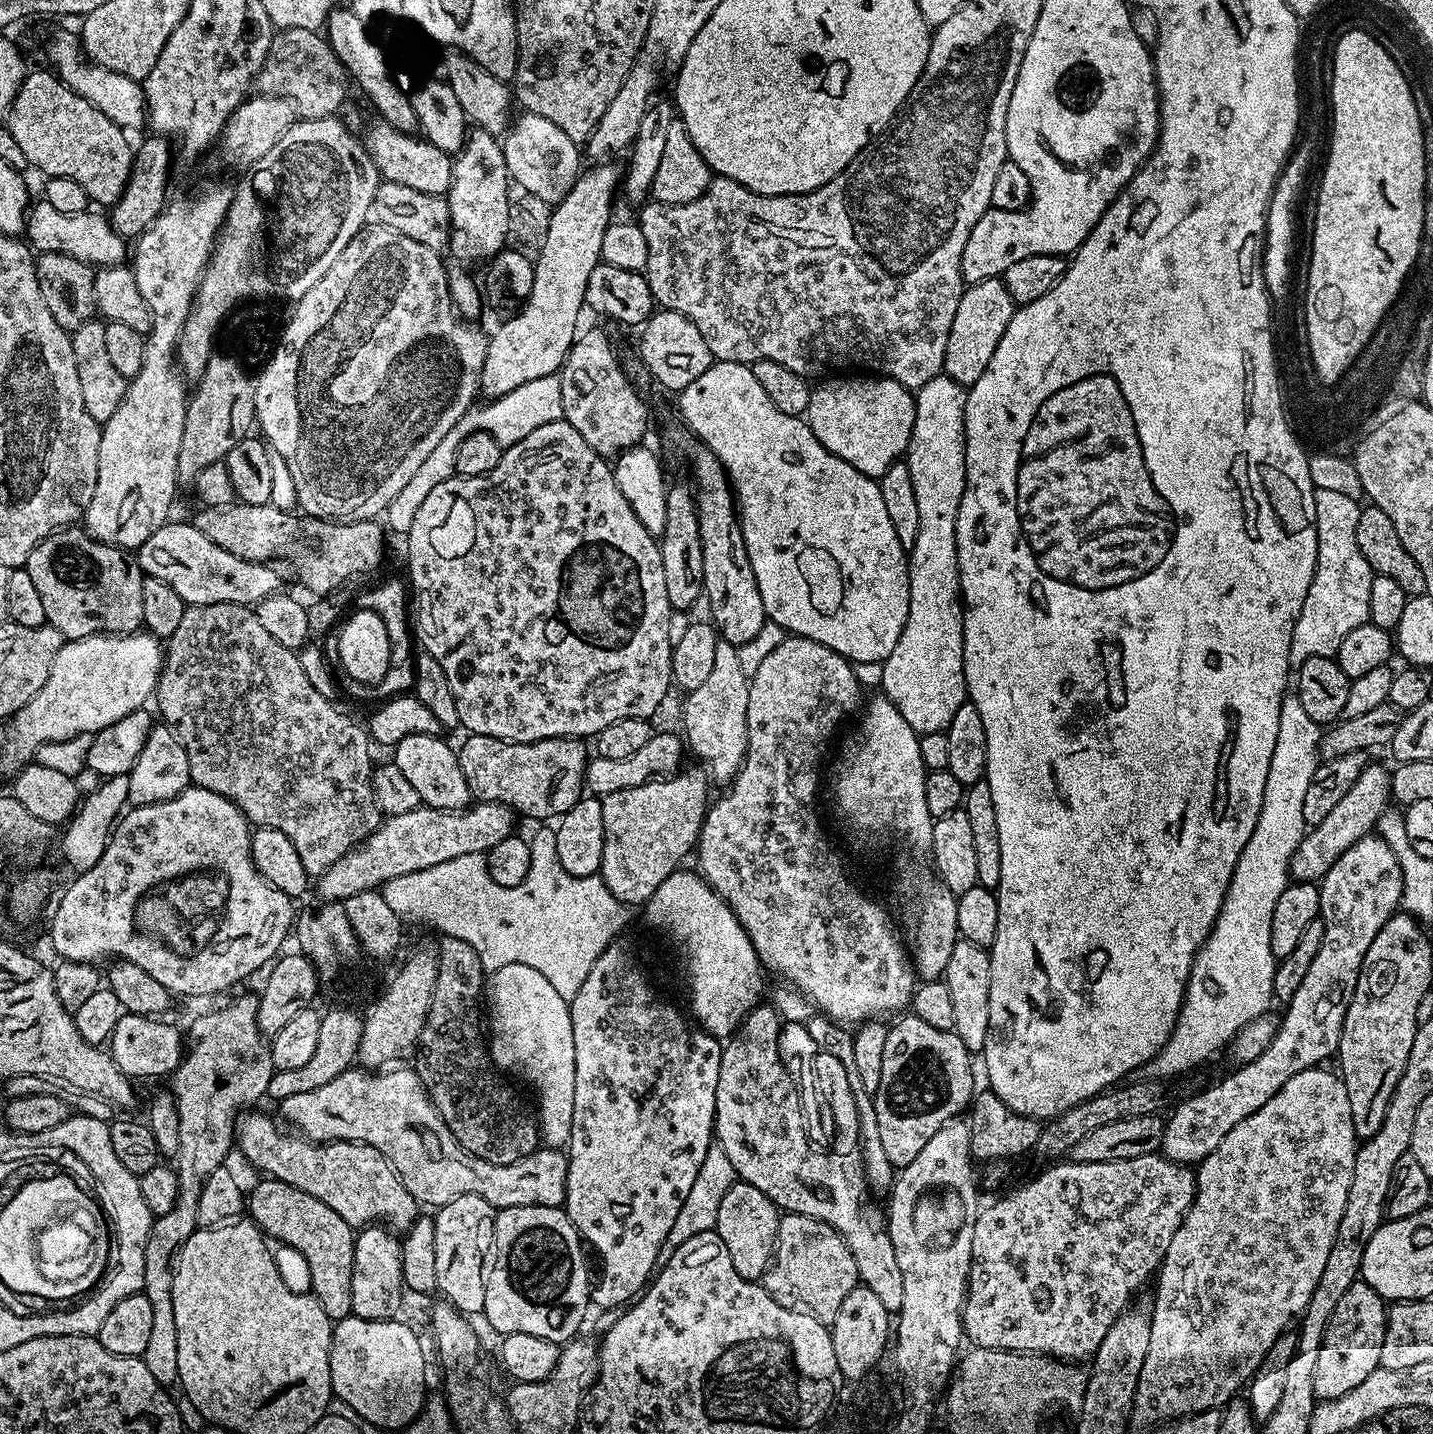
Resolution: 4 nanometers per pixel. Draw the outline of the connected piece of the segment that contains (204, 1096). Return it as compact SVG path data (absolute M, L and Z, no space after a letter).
M254 991L244 992L241 996L233 998L229 1004L224 1004L221 1008L216 1008L213 1012L204 1012L192 1025L189 1026L188 1032L186 1028L186 1051L180 1065L176 1067L176 1071L170 1077L170 1091L172 1097L176 1100L178 1106L178 1142L180 1143L180 1153L174 1157L174 1167L176 1170L176 1177L178 1178L178 1198L174 1198L174 1206L161 1216L155 1217L150 1226L150 1234L146 1238L146 1254L144 1255L144 1287L142 1289L144 1296L150 1298L150 1307L154 1309L154 1323L150 1329L150 1339L147 1342L146 1350L142 1359L146 1362L146 1370L150 1370L150 1374L154 1374L154 1378L160 1384L165 1386L172 1386L179 1381L180 1375L178 1374L178 1329L174 1326L174 1270L176 1269L176 1256L182 1250L182 1246L186 1242L186 1238L190 1238L190 1234L194 1234L198 1227L198 1201L202 1198L202 1186L206 1182L206 1178L210 1178L210 1174L214 1174L214 1170L218 1170L227 1160L228 1151L233 1151L234 1141L238 1136L238 1121L245 1110L251 1109L261 1099L262 1101L268 1095L268 1087L270 1086L270 1078L277 1072L274 1066L274 1058L272 1057L272 1046L269 1037L261 1032L256 1015L258 1014L258 1002L260 1001L259 995Z

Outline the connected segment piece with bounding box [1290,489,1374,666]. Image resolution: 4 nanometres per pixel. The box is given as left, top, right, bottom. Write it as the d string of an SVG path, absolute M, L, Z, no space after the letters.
M1316 489L1314 514L1316 515L1318 558L1314 578L1310 582L1310 590L1306 590L1306 602L1302 602L1298 622L1294 622L1294 634L1290 638L1290 665L1292 666L1299 666L1302 662L1306 662L1306 658L1335 657L1342 638L1346 638L1350 630L1358 630L1358 626L1369 623L1370 586L1374 573L1366 558L1362 558L1362 550L1358 550L1360 510L1361 505L1354 498L1349 498L1338 491Z

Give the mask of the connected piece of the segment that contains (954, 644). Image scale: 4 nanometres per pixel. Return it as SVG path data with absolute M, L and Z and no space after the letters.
M941 374L915 389L914 395L916 417L906 453L914 498L918 498L918 538L908 556L910 610L904 636L898 638L898 646L890 650L879 671L883 695L898 706L898 714L910 722L917 734L925 736L947 730L968 695L964 677L964 610L956 553L958 506L966 486L966 388Z

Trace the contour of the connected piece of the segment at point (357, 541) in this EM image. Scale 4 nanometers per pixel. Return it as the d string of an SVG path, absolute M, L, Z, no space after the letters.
M233 502L225 508L201 507L194 523L210 542L230 550L234 558L266 564L284 560L289 556L294 567L300 571L300 580L316 592L317 597L327 596L345 587L344 580L364 576L372 572L384 560L385 529L376 525L375 519L349 520L347 522L321 522L309 519L308 532L312 540L300 537L300 524L291 511L267 504L241 504Z

